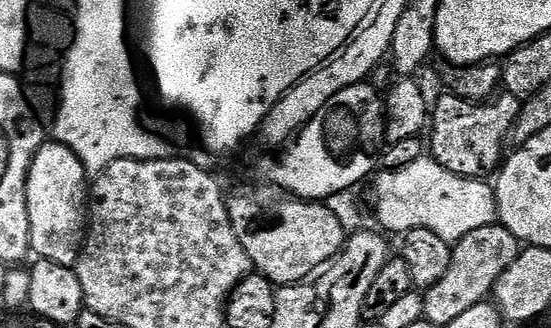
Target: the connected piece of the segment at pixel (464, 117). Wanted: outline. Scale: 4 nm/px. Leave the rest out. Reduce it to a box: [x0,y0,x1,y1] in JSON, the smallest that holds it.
[430,92,521,180]

